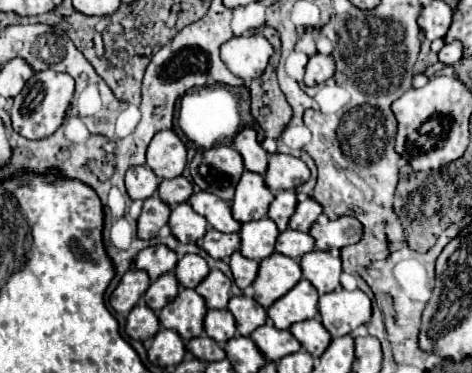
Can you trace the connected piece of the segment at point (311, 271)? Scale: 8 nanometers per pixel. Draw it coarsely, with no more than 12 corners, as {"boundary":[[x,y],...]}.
{"boundary":[[328,251],[300,259],[320,295],[340,287],[342,261]]}

